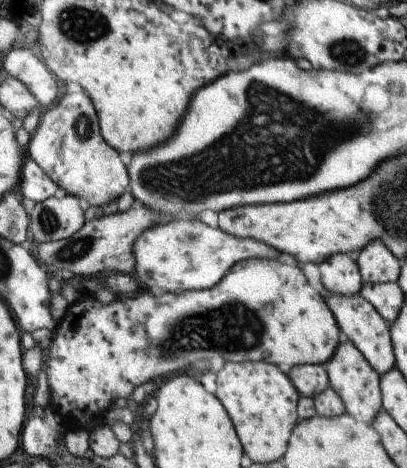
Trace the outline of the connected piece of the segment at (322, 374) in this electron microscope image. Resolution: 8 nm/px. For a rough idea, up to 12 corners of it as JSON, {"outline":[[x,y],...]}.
{"outline":[[324,364],[287,371],[302,396],[315,398],[331,386]]}

